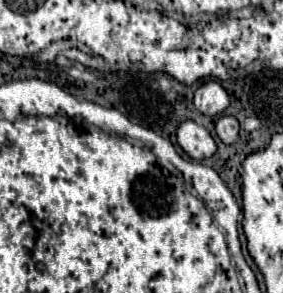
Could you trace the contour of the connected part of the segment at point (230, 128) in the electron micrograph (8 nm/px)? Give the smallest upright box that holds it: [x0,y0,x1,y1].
[215,115,239,145]

